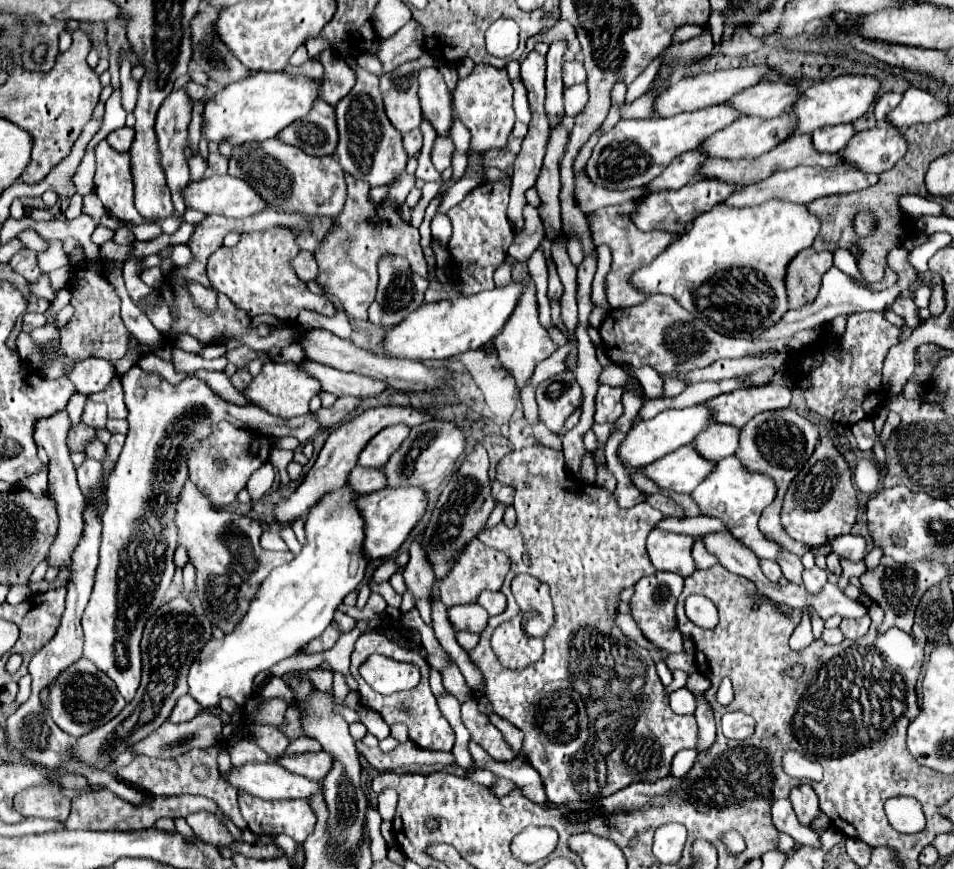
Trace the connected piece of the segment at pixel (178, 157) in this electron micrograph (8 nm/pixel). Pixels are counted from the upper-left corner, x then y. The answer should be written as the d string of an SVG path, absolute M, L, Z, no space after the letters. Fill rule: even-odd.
M174 90L160 106L158 116L156 116L156 138L158 138L158 152L160 152L160 164L162 170L166 174L166 184L172 192L172 204L174 204L174 214L166 220L160 222L160 228L164 234L174 234L180 226L182 226L182 214L186 212L184 200L182 200L182 192L186 188L186 184L190 182L190 174L188 174L188 164L184 158L184 142L188 138L188 124L190 124L190 112L192 112L192 100L186 96L184 90Z

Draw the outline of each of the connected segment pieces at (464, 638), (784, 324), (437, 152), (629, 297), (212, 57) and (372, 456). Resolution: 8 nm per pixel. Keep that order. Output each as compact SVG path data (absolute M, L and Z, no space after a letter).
M458 630L456 632L456 642L464 648L464 650L470 650L470 648L474 648L474 644L478 642L478 634L470 634L470 632L466 632L466 630Z
M832 266L824 278L822 278L822 288L820 288L820 294L818 298L814 300L814 304L806 304L798 310L788 310L776 324L772 324L770 328L766 328L762 334L754 336L756 342L760 340L780 340L780 338L788 338L800 330L806 330L806 328L814 328L818 324L828 324L832 322L836 316L848 316L852 312L868 312L868 310L888 310L890 304L894 302L894 298L900 294L898 286L892 286L888 290L882 290L882 292L870 292L868 288L864 286L858 286L854 284L854 278L844 274L842 270L838 270L836 266Z
M438 136L432 148L432 164L438 172L444 172L446 168L452 166L452 156L454 156L454 142L448 136Z
M606 206L592 214L586 214L586 218L588 218L592 234L594 234L594 244L596 246L608 244L612 248L614 262L612 262L612 270L606 278L606 298L608 298L610 306L624 308L624 306L638 306L638 304L646 302L644 292L640 292L630 280L634 270L650 264L658 254L662 254L670 244L674 244L674 240L678 240L682 232L668 232L668 230L644 232L644 230L636 228L636 224L632 222L628 206Z
M206 4L190 22L190 40L192 40L192 58L200 68L210 76L210 80L228 86L250 76L250 70L230 54L230 48L216 34L216 18L222 12L222 6Z
M404 424L384 428L362 450L362 454L358 458L358 464L360 466L370 466L370 468L378 468L378 466L386 464L386 460L390 460L390 456L402 446L402 442L406 440L408 434L410 434L410 428L404 426Z

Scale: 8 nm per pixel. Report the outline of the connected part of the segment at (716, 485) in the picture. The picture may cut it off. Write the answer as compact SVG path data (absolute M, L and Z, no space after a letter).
M732 454L716 464L714 472L692 492L692 496L704 516L720 518L730 528L732 536L738 538L742 544L746 544L758 558L776 560L780 546L766 540L766 536L762 536L762 532L758 530L758 518L762 510L768 504L772 504L776 496L776 484L774 480L770 480L770 476L762 472L750 472L748 468L744 468L740 458Z

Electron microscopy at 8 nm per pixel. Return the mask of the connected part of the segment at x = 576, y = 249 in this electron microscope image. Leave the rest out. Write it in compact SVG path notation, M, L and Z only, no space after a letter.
M576 236L568 238L568 256L572 260L572 264L578 268L584 260L584 250L582 250L582 242Z

